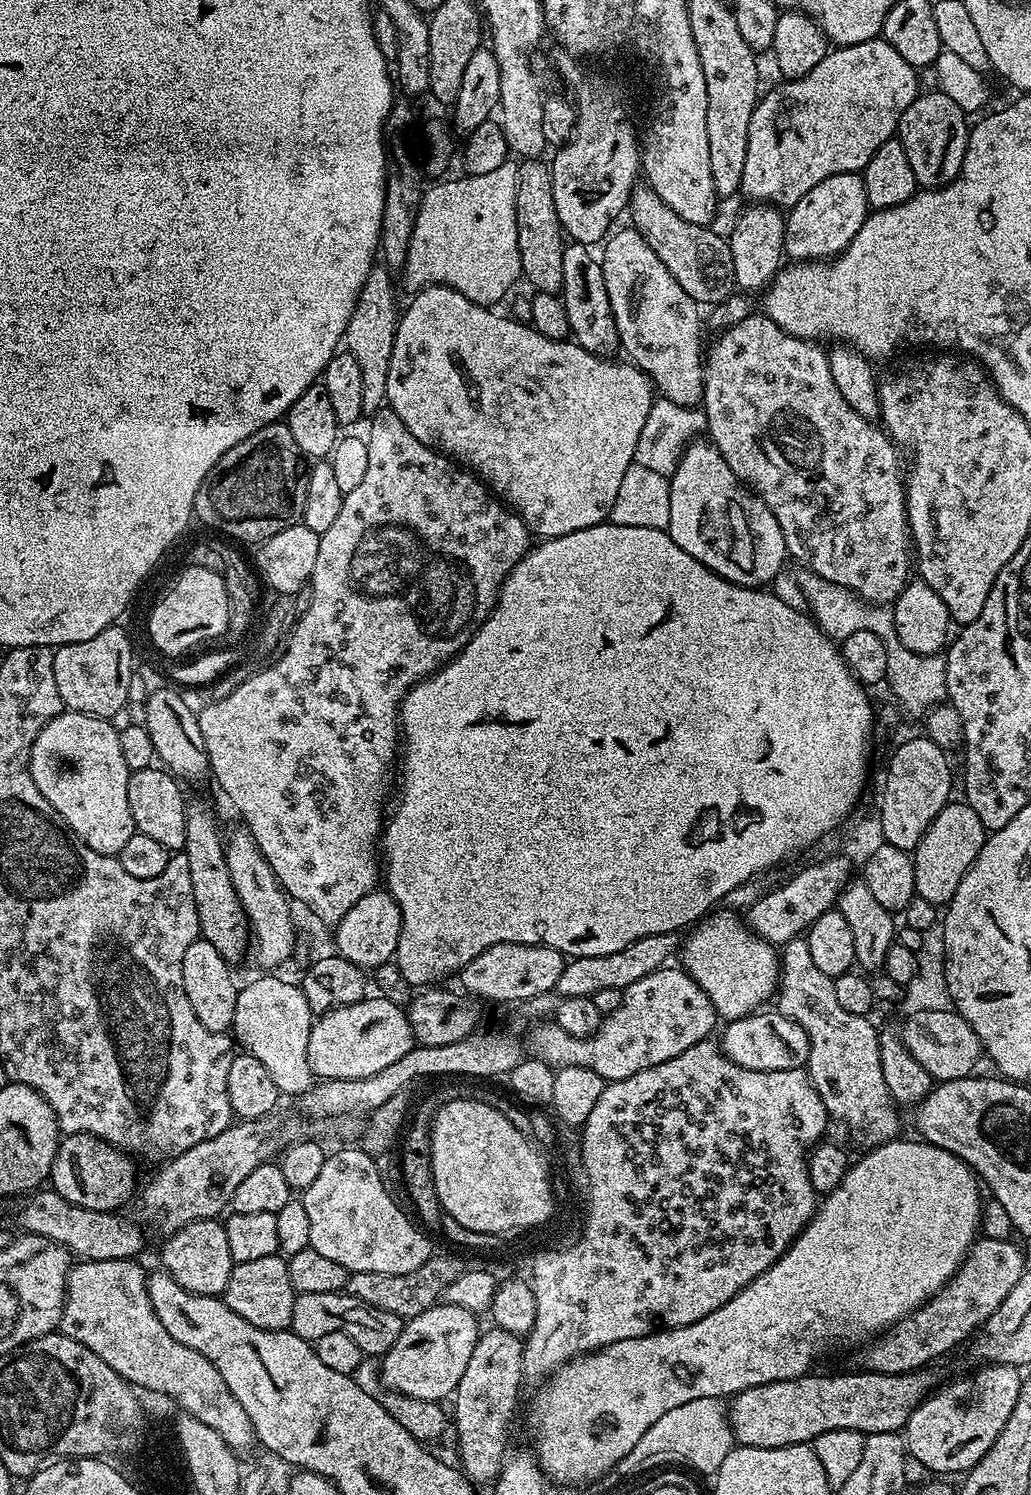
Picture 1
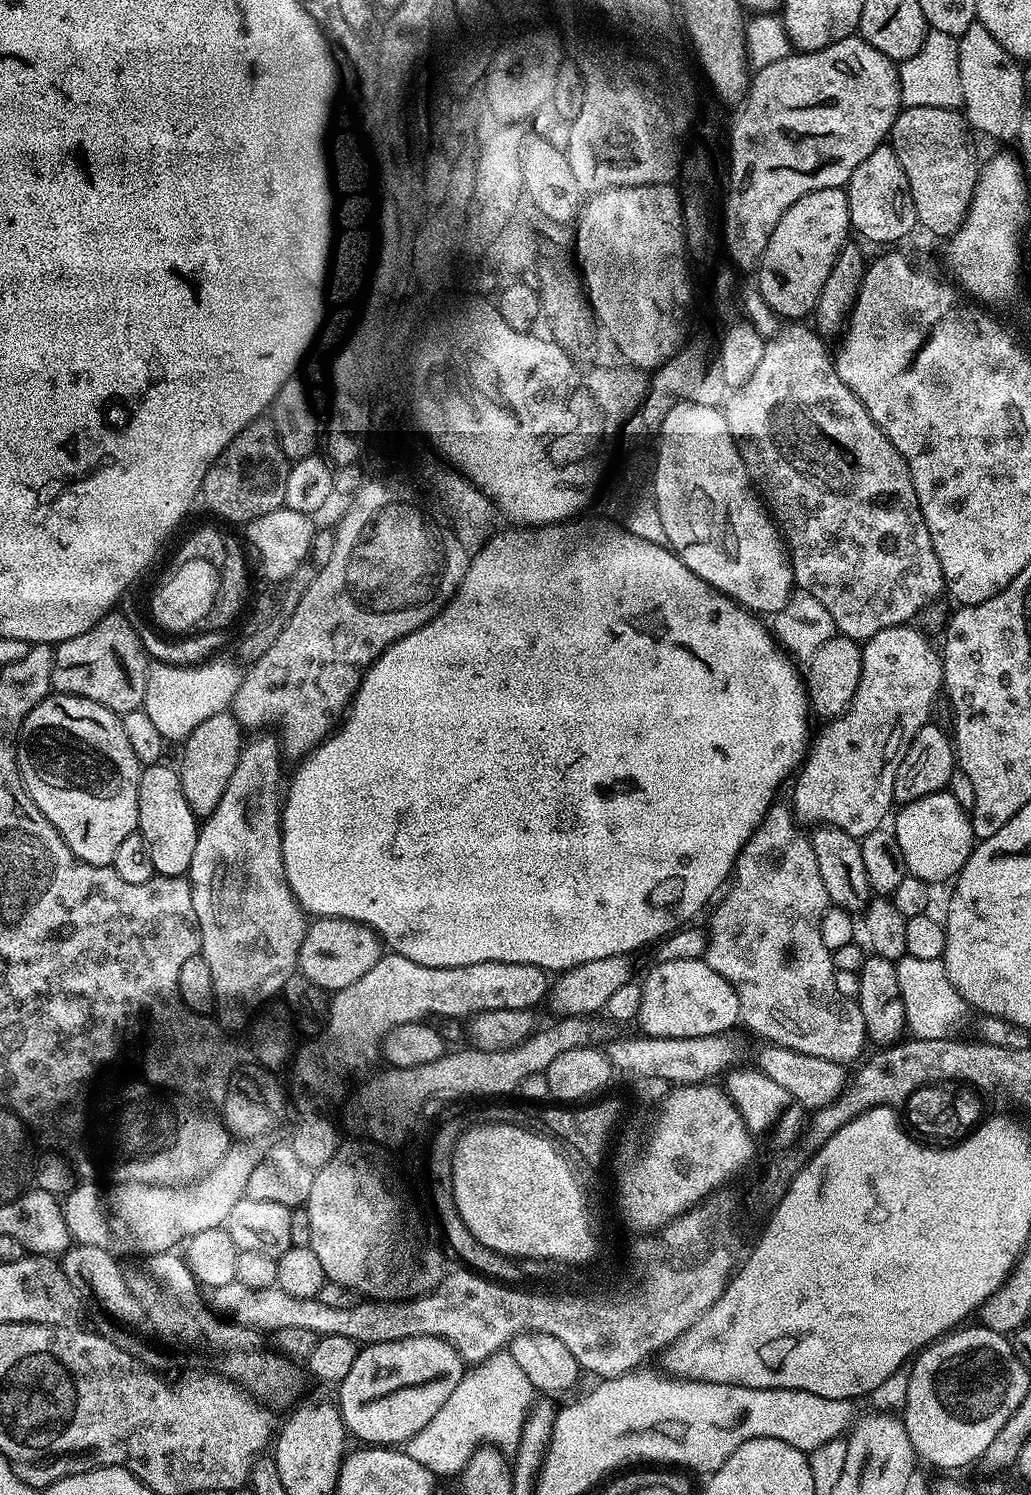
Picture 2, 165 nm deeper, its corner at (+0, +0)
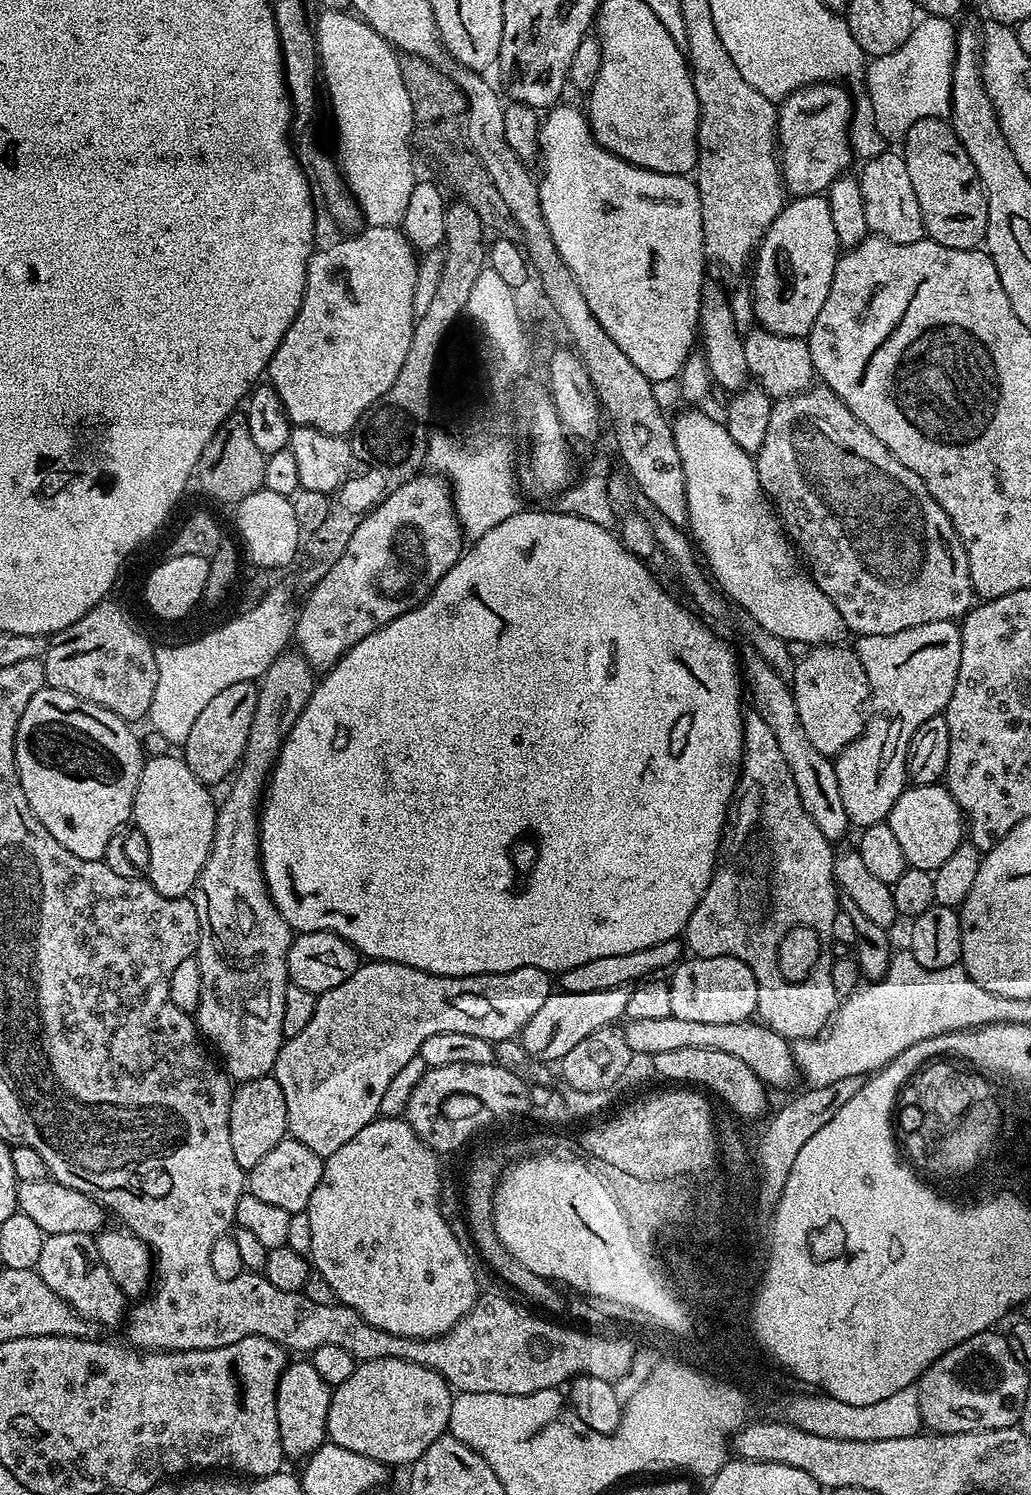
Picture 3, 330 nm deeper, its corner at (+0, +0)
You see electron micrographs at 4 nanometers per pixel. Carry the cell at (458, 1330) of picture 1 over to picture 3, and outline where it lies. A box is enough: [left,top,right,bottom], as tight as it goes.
[327,1358,453,1466]

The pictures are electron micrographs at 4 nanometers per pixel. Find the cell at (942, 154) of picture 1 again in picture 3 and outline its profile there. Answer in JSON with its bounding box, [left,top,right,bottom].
[902,117,988,249]

